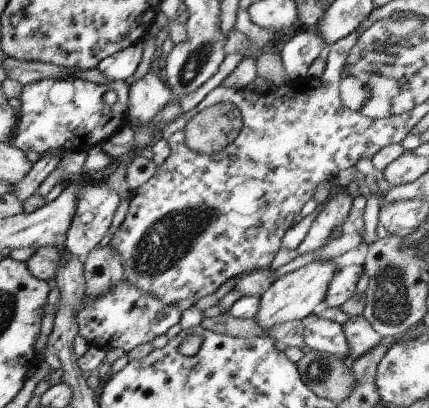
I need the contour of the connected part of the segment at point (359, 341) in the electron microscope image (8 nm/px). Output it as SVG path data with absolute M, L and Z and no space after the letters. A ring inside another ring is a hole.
M349 316L349 319L341 325L341 333L345 336L347 342L347 361L355 361L363 355L369 353L369 349L373 351L379 341L381 335L375 333L373 328L363 316Z

